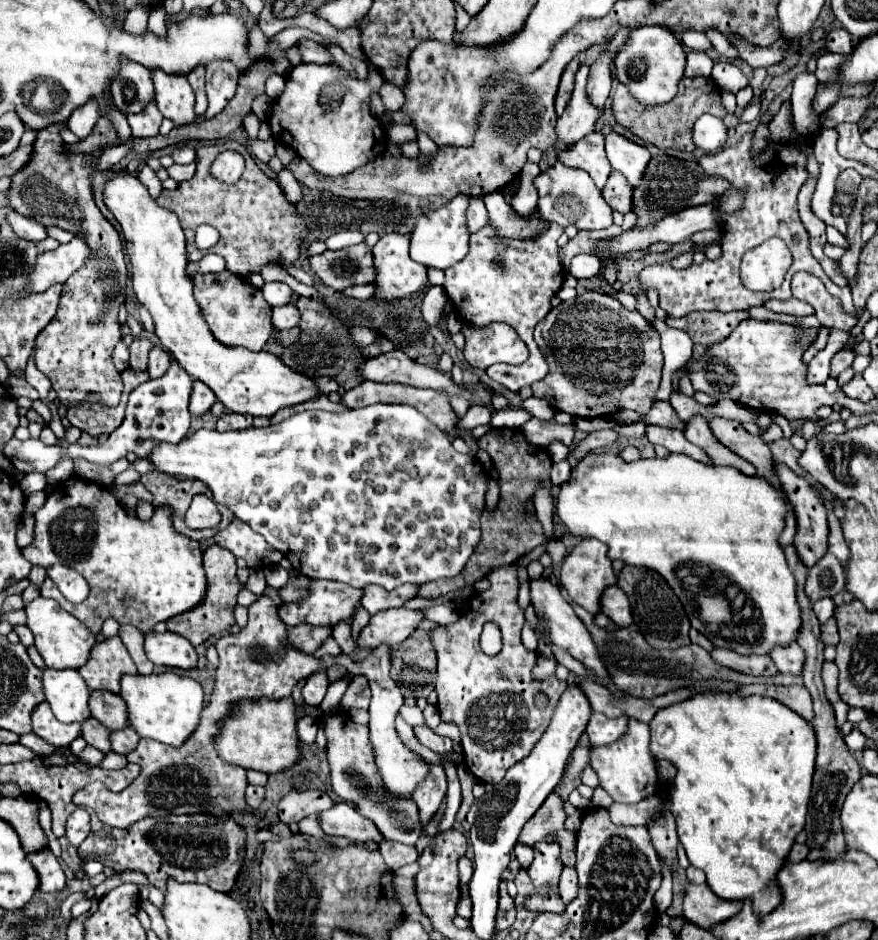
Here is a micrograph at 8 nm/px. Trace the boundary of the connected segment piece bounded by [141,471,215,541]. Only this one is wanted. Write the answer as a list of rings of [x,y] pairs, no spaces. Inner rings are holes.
[[[149,471],[141,475],[141,483],[153,493],[153,505],[173,507],[173,525],[179,533],[201,541],[215,535],[213,529],[191,529],[185,523],[185,511],[195,493],[209,493],[209,487],[199,479],[177,479],[167,473]]]

